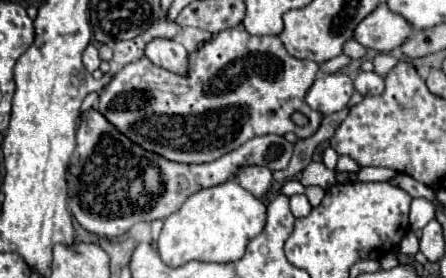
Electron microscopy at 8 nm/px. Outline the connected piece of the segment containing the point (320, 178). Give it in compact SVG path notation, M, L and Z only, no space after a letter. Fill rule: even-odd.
M311 162L305 170L303 170L303 178L301 184L303 186L321 186L321 188L329 188L333 186L335 180L335 172L325 168L325 164L321 162Z

